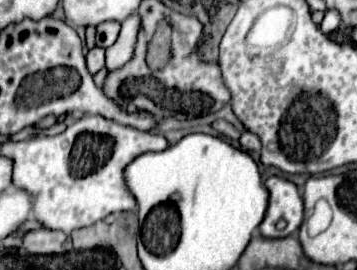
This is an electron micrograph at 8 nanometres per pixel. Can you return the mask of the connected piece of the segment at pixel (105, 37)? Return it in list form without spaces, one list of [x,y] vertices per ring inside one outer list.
[[[103,22],[97,26],[97,46],[109,48],[119,36],[119,22]]]

